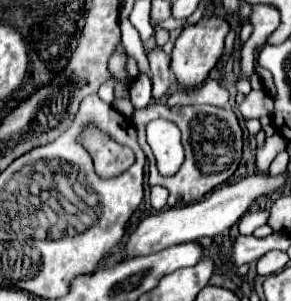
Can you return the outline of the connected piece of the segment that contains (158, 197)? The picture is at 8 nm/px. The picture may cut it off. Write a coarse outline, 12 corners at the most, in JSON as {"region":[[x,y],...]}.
{"region":[[150,188],[154,210],[162,210],[168,200],[166,188]]}

